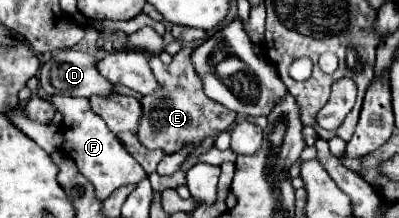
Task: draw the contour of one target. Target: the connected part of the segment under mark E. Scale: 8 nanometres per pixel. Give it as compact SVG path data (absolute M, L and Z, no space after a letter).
M182 48L168 66L158 64L154 74L158 76L158 82L164 88L162 92L148 94L140 100L144 114L140 118L138 138L146 148L162 148L168 154L174 154L186 142L190 142L192 146L198 146L206 136L226 130L236 120L236 112L222 108L222 104L218 104L216 100L210 100L204 94L202 82L190 62L190 52L192 48Z

